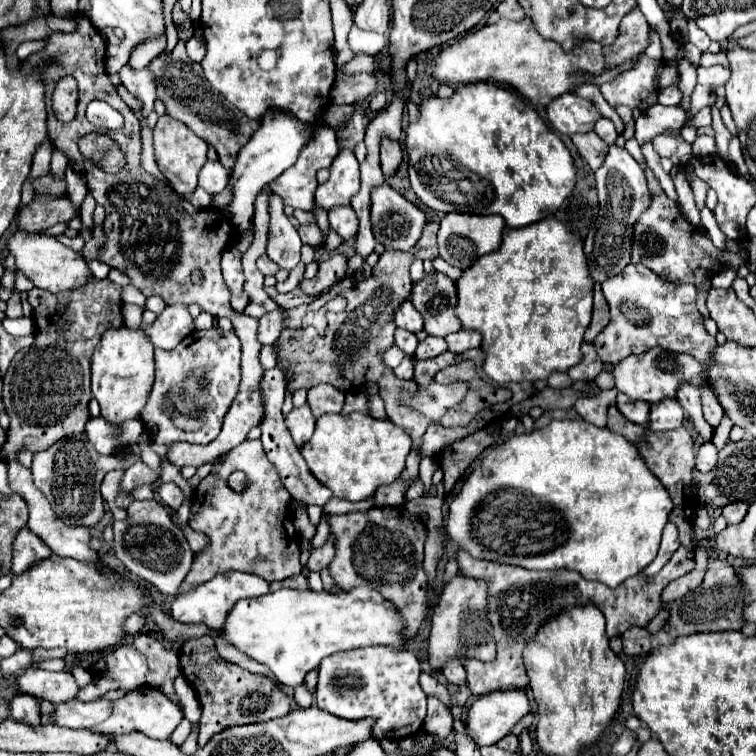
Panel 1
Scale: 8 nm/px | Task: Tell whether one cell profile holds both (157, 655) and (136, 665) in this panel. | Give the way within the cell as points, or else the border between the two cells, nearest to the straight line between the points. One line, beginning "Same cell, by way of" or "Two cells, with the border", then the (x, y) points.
Two cells, with the border (133, 643), (134, 646), (142, 654), (144, 654), (144, 656), (147, 659), (149, 674), (147, 675), (146, 685)

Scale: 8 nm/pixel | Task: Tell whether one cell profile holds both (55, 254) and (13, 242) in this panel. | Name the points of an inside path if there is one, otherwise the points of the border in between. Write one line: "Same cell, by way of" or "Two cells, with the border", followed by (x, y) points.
Same cell, by way of (34, 255)

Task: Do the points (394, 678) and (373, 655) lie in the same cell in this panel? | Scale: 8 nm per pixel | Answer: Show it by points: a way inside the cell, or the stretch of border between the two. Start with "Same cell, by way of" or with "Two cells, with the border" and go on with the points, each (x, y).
Same cell, by way of (379, 667)

